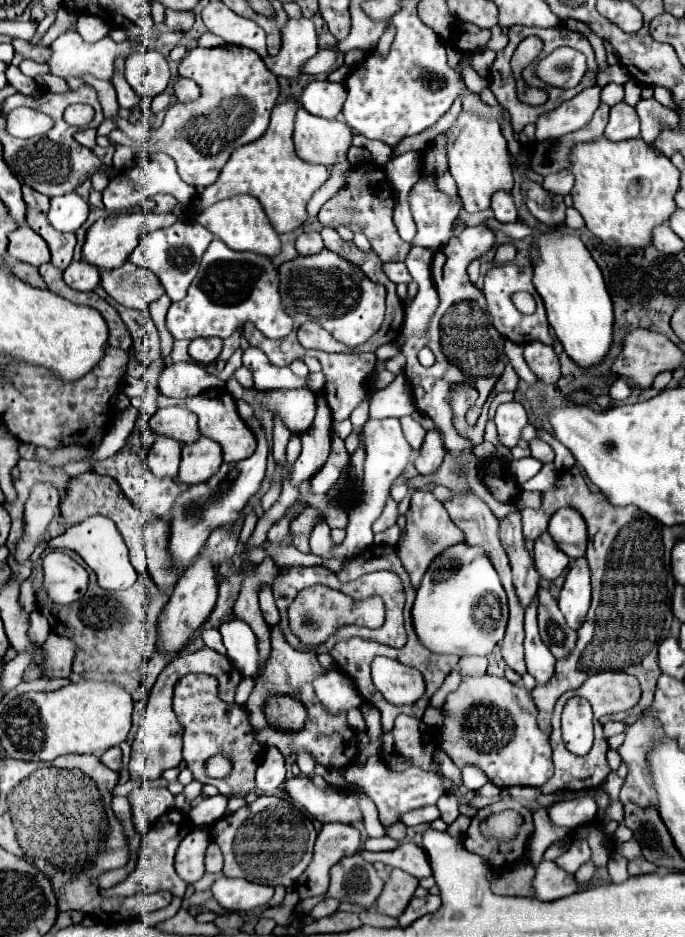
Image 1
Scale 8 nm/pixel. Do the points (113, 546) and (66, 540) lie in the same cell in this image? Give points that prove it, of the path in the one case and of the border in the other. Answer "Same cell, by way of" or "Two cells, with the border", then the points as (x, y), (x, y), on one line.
Same cell, by way of (100, 544)

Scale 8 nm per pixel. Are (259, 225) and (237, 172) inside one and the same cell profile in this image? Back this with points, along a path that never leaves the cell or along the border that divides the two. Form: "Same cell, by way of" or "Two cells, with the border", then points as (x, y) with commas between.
Two cells, with the border (196, 221), (197, 216), (205, 208), (239, 194), (250, 194), (259, 200), (271, 226), (280, 235)

